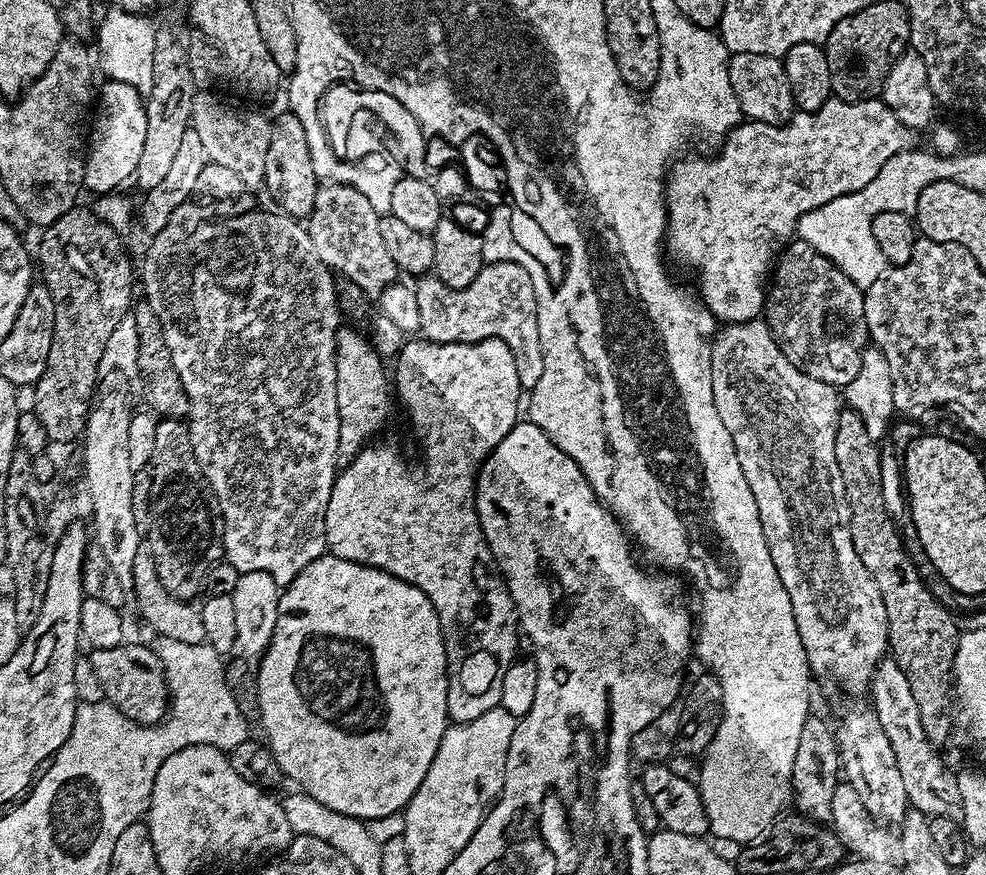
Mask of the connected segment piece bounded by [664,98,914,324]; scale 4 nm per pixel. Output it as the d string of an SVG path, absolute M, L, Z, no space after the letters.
M831 98L817 112L797 111L786 124L767 124L757 120L741 122L724 137L719 145L718 151L720 153L717 156L692 156L693 154L688 154L677 159L669 167L664 186L667 255L671 259L673 256L674 259L681 260L684 264L693 264L696 267L696 272L700 275L698 295L703 300L704 305L712 311L717 321L724 324L741 324L742 322L755 320L764 311L766 285L769 283L774 261L784 251L789 241L796 236L796 227L800 221L800 216L807 212L815 213L822 206L836 202L839 196L851 197L870 182L874 182L878 170L882 170L882 166L886 166L886 162L890 162L890 158L894 158L899 152L909 151L913 147L912 136L914 136L913 129L907 128L902 122L898 122L898 118L880 98L856 100L853 104L845 100Z

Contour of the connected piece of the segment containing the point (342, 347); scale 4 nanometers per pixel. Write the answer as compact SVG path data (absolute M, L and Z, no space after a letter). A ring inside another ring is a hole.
M341 327L336 334L336 389L340 419L340 456L351 458L369 443L388 416L390 380L384 377L385 361L352 328Z

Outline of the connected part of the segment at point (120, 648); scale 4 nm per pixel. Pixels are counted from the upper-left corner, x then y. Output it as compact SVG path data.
M125 642L110 650L97 648L91 653L90 659L102 684L104 700L113 704L123 716L129 716L135 724L159 724L167 716L170 695L168 696L168 688L164 685L164 664L154 649L147 648L144 644Z

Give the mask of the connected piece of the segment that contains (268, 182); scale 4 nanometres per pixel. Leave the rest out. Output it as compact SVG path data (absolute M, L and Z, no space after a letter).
M284 110L277 120L271 121L270 150L266 150L266 170L263 187L276 199L275 207L285 216L307 218L314 206L318 181L314 170L314 158L310 154L310 142L302 122L290 110Z

